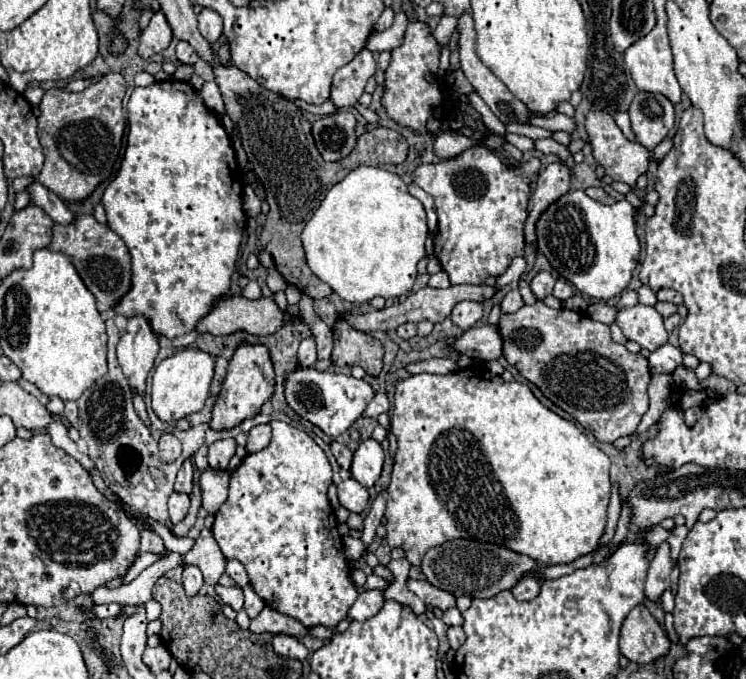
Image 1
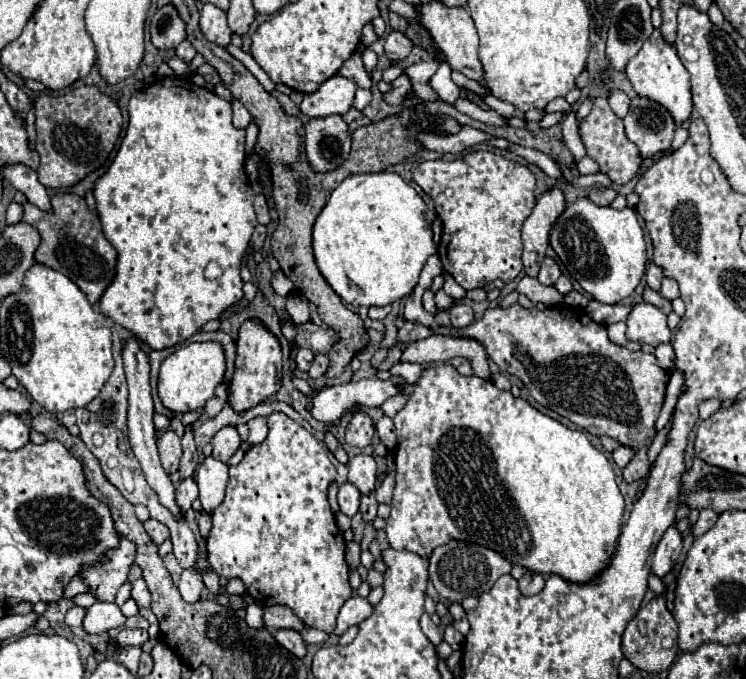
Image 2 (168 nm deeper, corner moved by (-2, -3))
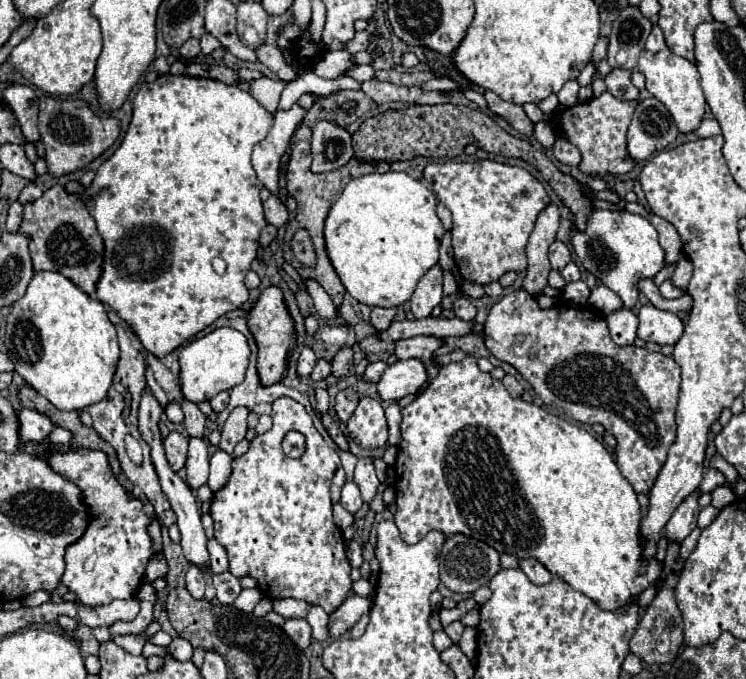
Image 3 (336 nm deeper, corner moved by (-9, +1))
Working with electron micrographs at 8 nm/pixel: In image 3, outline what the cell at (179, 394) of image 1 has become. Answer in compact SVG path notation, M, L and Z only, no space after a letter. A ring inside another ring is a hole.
M216 328L214 332L190 342L178 354L180 388L184 398L194 404L200 404L214 398L222 390L234 388L244 380L248 356L250 356L250 348L246 338L234 328Z

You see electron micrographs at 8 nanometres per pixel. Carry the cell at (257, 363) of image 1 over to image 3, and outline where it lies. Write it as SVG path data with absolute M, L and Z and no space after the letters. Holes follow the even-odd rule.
M270 286L262 292L260 300L254 304L254 308L248 314L248 328L256 340L258 346L258 358L256 366L260 372L260 384L276 384L284 378L286 374L286 364L288 364L288 354L296 346L296 332L294 332L294 322L284 306L282 292L276 286Z

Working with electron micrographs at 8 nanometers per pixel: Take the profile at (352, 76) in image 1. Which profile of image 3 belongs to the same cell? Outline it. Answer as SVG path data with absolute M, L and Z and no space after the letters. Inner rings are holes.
M294 104L290 110L278 110L274 114L274 124L268 136L258 142L252 152L252 166L256 170L256 176L272 194L278 194L280 158L288 150L290 138L304 116L306 108L302 108L300 104Z

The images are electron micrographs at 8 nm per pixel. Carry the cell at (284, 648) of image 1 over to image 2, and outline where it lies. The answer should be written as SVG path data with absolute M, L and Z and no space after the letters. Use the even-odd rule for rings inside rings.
M277 630L275 640L281 646L289 648L289 652L293 652L297 658L305 656L305 642L303 642L303 638L301 638L301 634L297 630Z

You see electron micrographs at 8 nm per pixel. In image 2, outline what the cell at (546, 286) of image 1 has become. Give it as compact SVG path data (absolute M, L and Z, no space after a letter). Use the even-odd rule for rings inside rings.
M545 258L541 262L541 272L539 272L537 278L539 278L541 284L549 286L549 284L555 284L555 280L559 278L559 274L561 274L561 270L559 270L559 264L555 262L555 258Z

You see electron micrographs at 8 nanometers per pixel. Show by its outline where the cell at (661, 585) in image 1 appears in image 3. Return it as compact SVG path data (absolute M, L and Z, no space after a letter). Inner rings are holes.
M690 494L672 514L672 518L666 524L666 538L668 542L678 542L682 544L684 538L696 528L696 518L698 518L700 506L698 506L698 494Z

